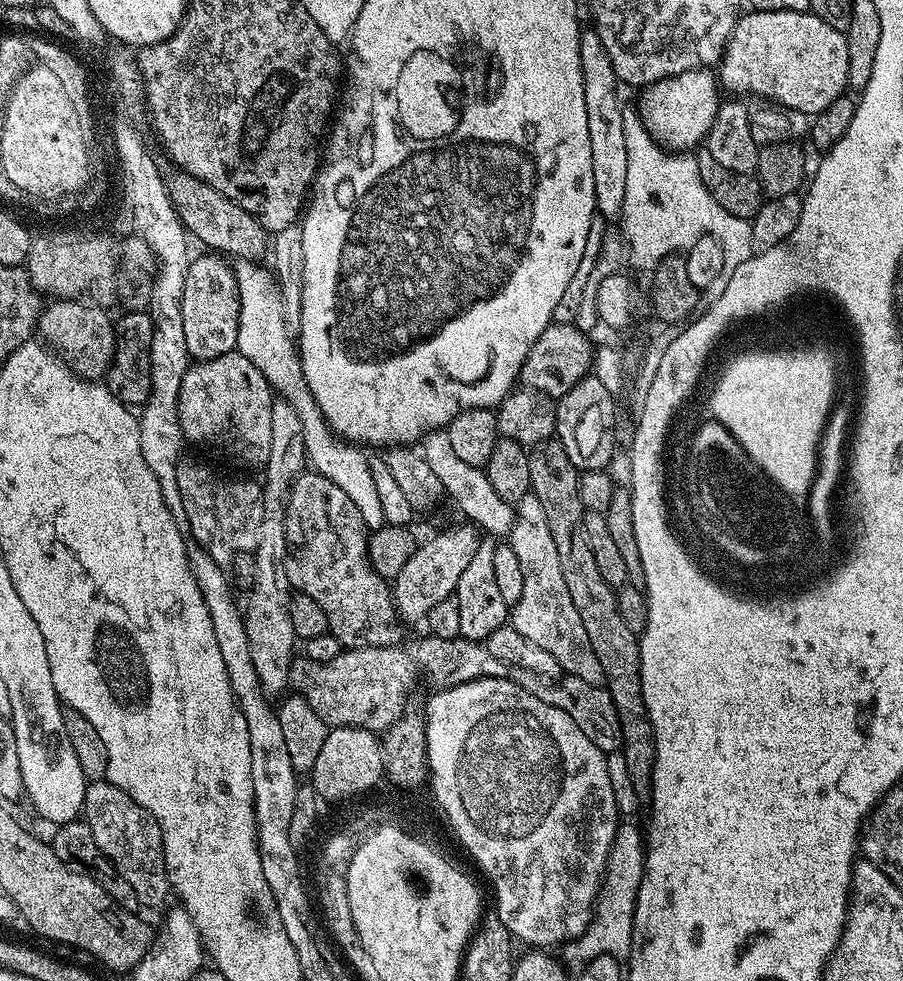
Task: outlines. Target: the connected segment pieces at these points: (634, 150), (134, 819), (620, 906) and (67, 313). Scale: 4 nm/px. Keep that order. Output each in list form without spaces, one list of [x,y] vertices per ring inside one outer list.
[[[628,110],[624,114],[627,153],[626,192],[624,207],[618,217],[619,223],[624,223],[624,236],[628,239],[628,256],[638,267],[651,270],[666,257],[683,253],[690,246],[694,246],[694,242],[698,242],[698,238],[714,237],[724,251],[724,263],[721,273],[700,291],[697,305],[694,306],[691,315],[692,320],[697,320],[723,297],[723,292],[734,278],[738,266],[742,266],[742,262],[746,262],[753,256],[756,243],[752,237],[752,225],[749,221],[722,210],[722,206],[718,206],[718,202],[714,202],[714,198],[708,193],[702,182],[700,167],[695,155],[677,154],[675,151],[665,148],[660,141],[655,140],[648,133],[643,119],[635,111],[632,112]]]
[[[107,780],[91,781],[85,785],[82,818],[90,826],[90,834],[94,834],[98,850],[102,850],[114,870],[118,870],[118,874],[130,882],[141,909],[156,908],[170,896],[162,830],[156,824],[156,819],[138,806],[130,794]]]
[[[617,823],[616,837],[608,855],[608,868],[604,879],[600,881],[600,894],[594,905],[592,921],[578,939],[563,945],[562,960],[565,965],[583,965],[599,956],[627,957],[632,948],[632,931],[634,930],[634,910],[638,890],[644,877],[644,853],[646,836],[632,824]]]
[[[53,299],[40,314],[38,336],[83,380],[103,381],[114,358],[116,326],[105,309],[83,300]]]

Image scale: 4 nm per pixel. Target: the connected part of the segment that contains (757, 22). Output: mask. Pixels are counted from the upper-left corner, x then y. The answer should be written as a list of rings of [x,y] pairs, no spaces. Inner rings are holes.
[[[811,10],[745,11],[734,26],[718,65],[718,83],[725,93],[744,98],[749,92],[752,98],[771,100],[804,112],[810,118],[845,95],[849,74],[847,35]]]

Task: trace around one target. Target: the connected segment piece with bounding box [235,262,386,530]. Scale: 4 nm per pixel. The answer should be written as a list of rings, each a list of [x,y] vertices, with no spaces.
[[[250,262],[241,263],[239,267],[235,269],[240,295],[236,351],[241,356],[250,358],[254,366],[258,366],[262,378],[266,378],[277,397],[294,406],[294,411],[302,421],[302,442],[306,442],[307,463],[311,471],[330,478],[334,486],[339,486],[350,497],[350,502],[358,506],[358,514],[362,514],[364,524],[369,530],[383,527],[386,523],[382,501],[375,486],[369,455],[366,456],[361,447],[345,446],[341,443],[328,427],[322,410],[318,410],[318,402],[314,402],[314,394],[310,394],[310,386],[306,386],[306,378],[302,374],[298,344],[282,310],[280,286],[276,283],[275,275],[267,267],[256,268],[260,266]]]

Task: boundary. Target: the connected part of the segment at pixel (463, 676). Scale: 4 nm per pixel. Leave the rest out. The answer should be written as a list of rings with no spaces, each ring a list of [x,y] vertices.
[[[431,634],[425,635],[425,637],[425,640],[416,640],[413,644],[406,645],[405,648],[396,648],[400,646],[350,648],[341,651],[338,658],[321,664],[307,658],[296,658],[293,659],[292,667],[288,670],[288,679],[291,687],[299,695],[304,696],[306,702],[310,702],[310,706],[314,706],[318,718],[322,718],[325,724],[333,728],[360,727],[370,732],[383,734],[390,726],[394,726],[394,722],[398,722],[406,714],[407,708],[404,707],[408,704],[408,695],[415,690],[416,683],[420,680],[420,672],[428,672],[430,679],[444,680],[440,682],[448,686],[470,682],[478,678],[503,680],[507,677],[520,688],[525,688],[527,692],[535,692],[537,698],[542,702],[553,704],[558,710],[570,714],[574,726],[578,726],[578,730],[582,730],[582,734],[586,734],[586,738],[590,738],[590,742],[594,742],[594,746],[598,746],[604,753],[617,751],[621,747],[622,730],[620,729],[618,710],[614,710],[612,695],[608,693],[607,687],[582,682],[582,678],[577,676],[565,675],[555,682],[541,683],[539,685],[541,688],[539,688],[536,686],[536,684],[538,685],[537,676],[522,670],[520,666],[510,666],[501,662],[499,658],[494,658],[494,654],[490,654],[490,650],[483,643],[463,638],[454,640],[438,638]]]

